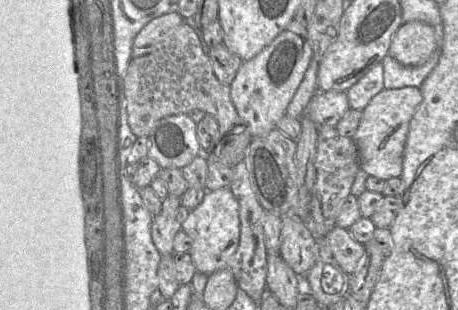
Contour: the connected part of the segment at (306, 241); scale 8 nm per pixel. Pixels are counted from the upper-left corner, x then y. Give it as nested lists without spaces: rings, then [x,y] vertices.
[[[295,215],[283,216],[279,254],[288,266],[303,277],[313,268],[317,253],[317,241],[306,223]]]

